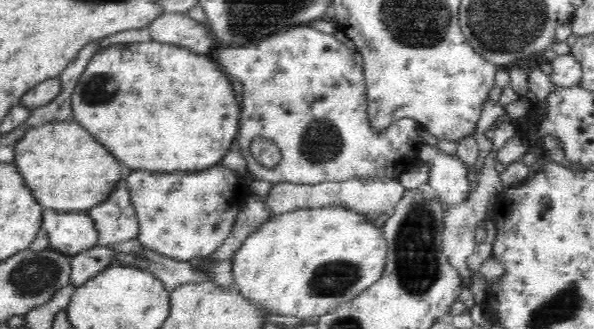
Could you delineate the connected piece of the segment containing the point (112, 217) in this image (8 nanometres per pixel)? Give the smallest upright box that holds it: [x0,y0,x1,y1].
[88,181,138,246]

